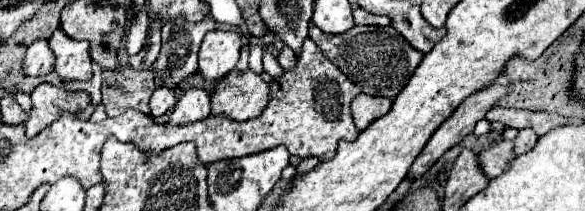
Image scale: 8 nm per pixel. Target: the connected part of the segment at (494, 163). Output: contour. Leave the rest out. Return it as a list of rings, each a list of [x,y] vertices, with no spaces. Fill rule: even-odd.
[[[504,140],[504,142],[500,142],[500,144],[488,148],[488,150],[484,150],[480,154],[480,166],[482,166],[486,176],[496,178],[496,176],[500,176],[500,174],[504,174],[508,170],[508,166],[510,166],[510,162],[514,158],[516,158],[514,144]]]

